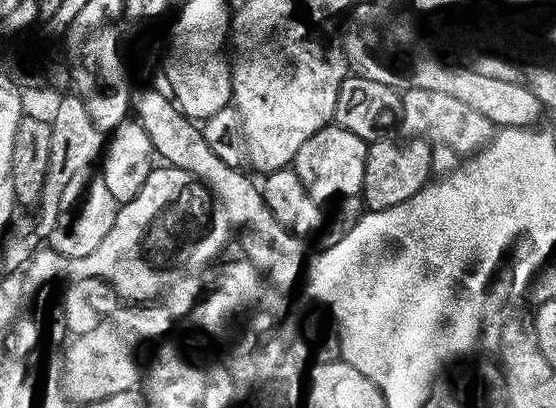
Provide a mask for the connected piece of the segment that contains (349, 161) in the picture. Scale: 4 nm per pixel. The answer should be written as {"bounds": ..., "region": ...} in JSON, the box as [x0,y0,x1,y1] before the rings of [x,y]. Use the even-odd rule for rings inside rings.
{"bounds":[293,122,368,206],"region":[[[332,122],[326,128],[317,130],[317,134],[313,134],[313,138],[309,138],[309,142],[305,142],[305,146],[301,146],[301,150],[297,150],[293,161],[295,173],[299,175],[301,182],[305,182],[305,190],[309,190],[309,194],[313,194],[313,198],[321,206],[327,206],[330,200],[338,202],[346,196],[360,195],[365,182],[367,145],[368,141],[357,138],[357,134],[353,134],[350,130],[345,130],[339,124]]]}

